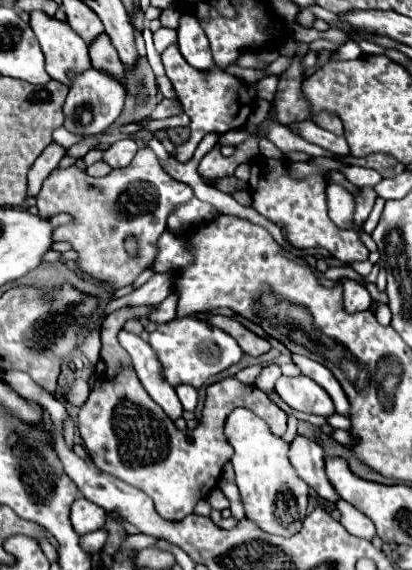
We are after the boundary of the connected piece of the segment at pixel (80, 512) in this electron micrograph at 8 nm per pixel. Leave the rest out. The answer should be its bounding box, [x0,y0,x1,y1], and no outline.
[71,496,105,536]

